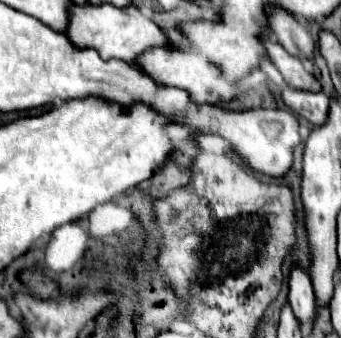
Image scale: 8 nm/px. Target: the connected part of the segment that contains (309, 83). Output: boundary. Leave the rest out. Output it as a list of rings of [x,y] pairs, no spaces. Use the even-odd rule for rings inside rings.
[[[266,39],[264,45],[266,45],[270,61],[282,73],[282,77],[284,77],[284,81],[286,81],[288,87],[292,87],[292,89],[304,89],[304,91],[312,91],[312,93],[322,91],[322,85],[318,83],[318,79],[304,69],[304,65],[302,65],[300,59],[288,55],[280,47],[280,43],[276,43],[274,39]]]

